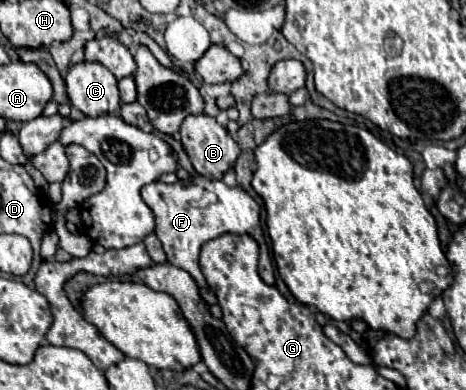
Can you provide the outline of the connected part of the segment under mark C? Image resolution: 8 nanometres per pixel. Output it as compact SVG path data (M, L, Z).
M87 60L71 64L65 84L71 106L79 108L85 116L117 114L121 108L117 78L103 64Z

